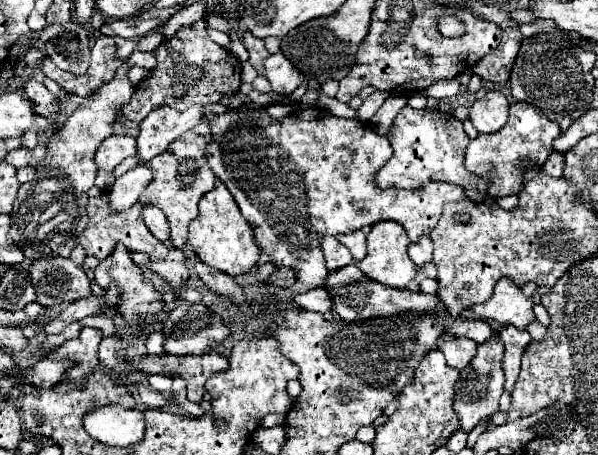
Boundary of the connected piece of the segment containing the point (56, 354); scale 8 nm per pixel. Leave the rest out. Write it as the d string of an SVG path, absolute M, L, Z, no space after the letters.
M83 327L81 335L77 339L69 339L57 349L53 349L47 359L57 359L57 361L71 361L73 367L65 371L65 379L79 385L85 383L85 379L99 369L97 361L97 347L101 343L101 329L93 327Z

